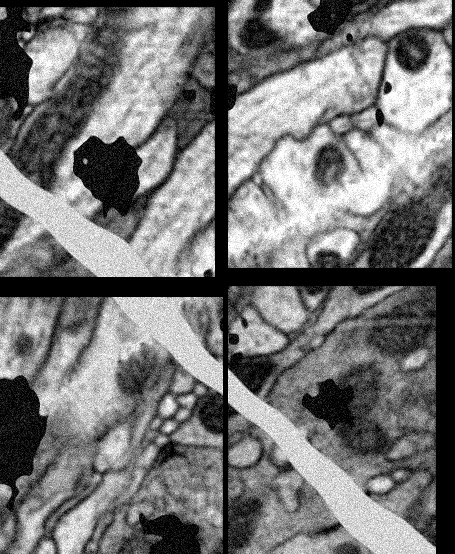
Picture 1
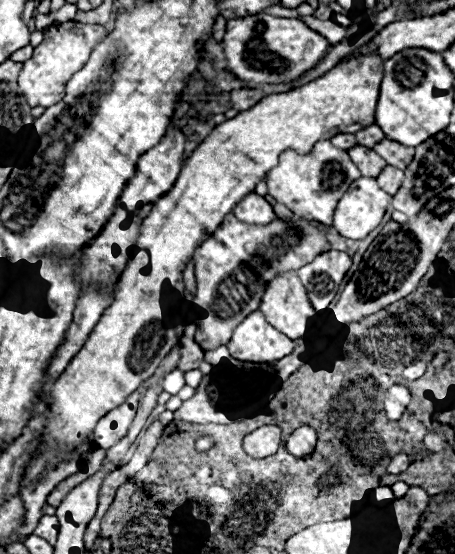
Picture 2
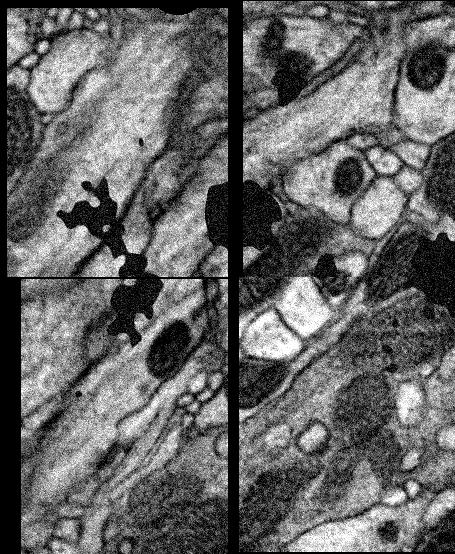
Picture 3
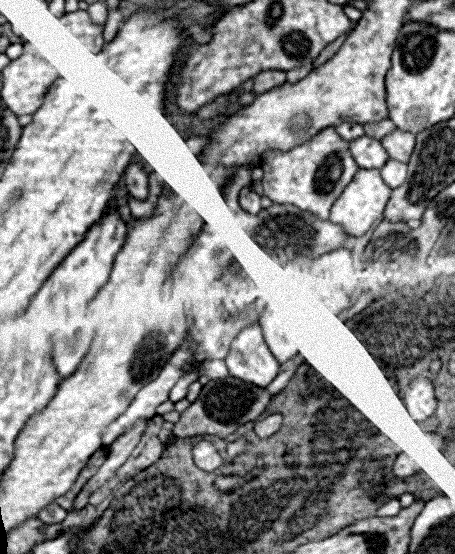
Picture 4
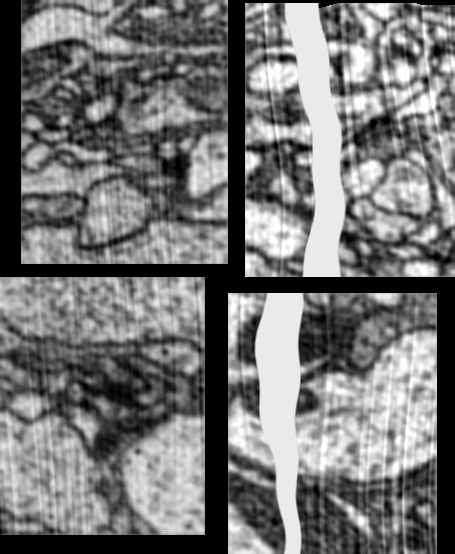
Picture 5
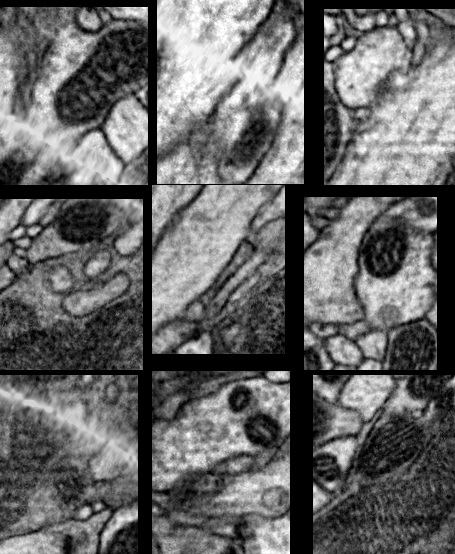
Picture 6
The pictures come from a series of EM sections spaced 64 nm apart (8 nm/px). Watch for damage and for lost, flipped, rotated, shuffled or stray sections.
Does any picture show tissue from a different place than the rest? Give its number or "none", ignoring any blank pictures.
5

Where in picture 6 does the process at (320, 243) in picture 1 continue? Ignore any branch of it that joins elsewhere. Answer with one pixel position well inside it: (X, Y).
(328, 466)

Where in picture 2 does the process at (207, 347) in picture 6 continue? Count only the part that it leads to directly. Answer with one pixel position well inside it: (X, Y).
(42, 552)

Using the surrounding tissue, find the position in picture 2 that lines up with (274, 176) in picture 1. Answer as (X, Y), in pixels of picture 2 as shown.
(279, 187)

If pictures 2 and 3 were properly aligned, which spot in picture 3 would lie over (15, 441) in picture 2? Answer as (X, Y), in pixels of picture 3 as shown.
(36, 443)

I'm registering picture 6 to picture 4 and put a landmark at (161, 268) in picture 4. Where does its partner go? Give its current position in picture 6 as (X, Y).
(17, 70)

